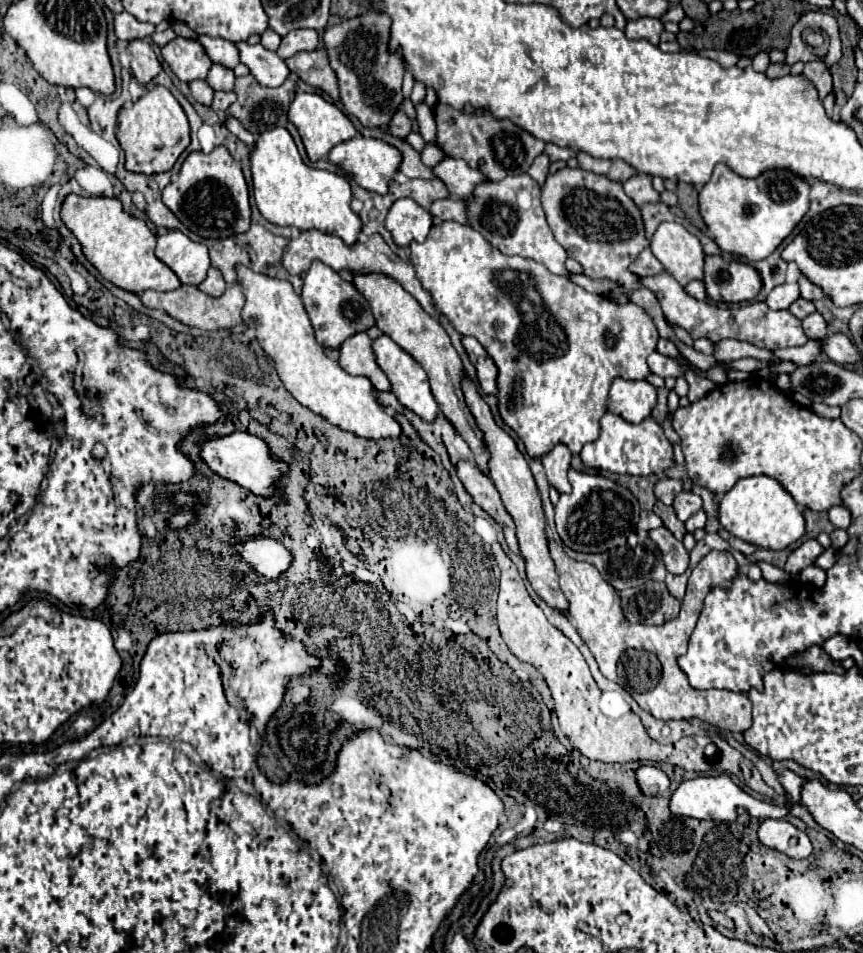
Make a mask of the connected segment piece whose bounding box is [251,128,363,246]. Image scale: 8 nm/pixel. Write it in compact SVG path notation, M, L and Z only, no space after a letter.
M273 128L269 132L263 132L259 136L257 146L251 150L251 172L253 172L253 198L255 204L261 212L263 218L267 218L271 224L277 226L297 226L299 230L321 230L325 234L335 234L339 236L347 246L353 246L359 238L361 232L361 218L351 210L351 186L347 182L347 178L327 172L327 170L317 170L307 166L301 156L299 150L291 138L291 134L285 128Z

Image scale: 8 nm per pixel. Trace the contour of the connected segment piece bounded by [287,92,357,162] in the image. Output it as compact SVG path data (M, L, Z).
M297 92L291 106L289 106L289 114L287 114L289 122L297 128L301 140L303 140L303 146L305 146L305 152L309 156L311 162L319 160L321 156L327 156L329 150L333 146L337 146L339 142L345 142L345 140L351 140L353 136L357 136L357 130L355 126L351 124L351 120L333 104L333 102L327 102L323 96L319 94L305 94L305 92Z

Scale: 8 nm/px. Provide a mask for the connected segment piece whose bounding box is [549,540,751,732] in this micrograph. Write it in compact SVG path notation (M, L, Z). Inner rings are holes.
M549 540L549 550L559 572L561 590L569 600L571 624L589 646L601 672L609 680L623 686L643 710L659 720L699 718L729 732L745 732L751 726L751 702L747 694L729 690L693 690L687 676L677 666L677 656L687 652L687 642L701 614L703 598L713 586L729 588L733 576L737 574L737 562L731 552L709 552L697 564L689 576L687 594L681 602L681 612L677 618L665 622L663 626L641 626L625 620L619 592L599 576L593 564L571 560L553 540ZM659 662L663 670L659 670Z

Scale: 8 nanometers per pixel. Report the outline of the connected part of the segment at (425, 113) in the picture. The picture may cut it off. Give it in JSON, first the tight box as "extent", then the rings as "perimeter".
{"extent":[417,104,437,144],"perimeter":[[[417,104],[417,122],[419,122],[419,132],[423,136],[423,140],[427,144],[435,144],[435,136],[437,136],[437,126],[435,126],[435,118],[431,114],[431,110],[427,108],[427,104]]]}

